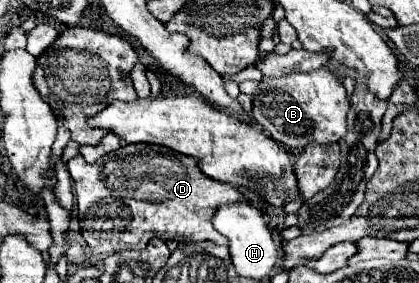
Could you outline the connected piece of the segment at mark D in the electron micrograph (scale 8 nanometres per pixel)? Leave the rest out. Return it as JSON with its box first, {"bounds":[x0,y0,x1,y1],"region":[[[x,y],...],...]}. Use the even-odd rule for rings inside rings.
{"bounds":[67,144,249,254],"region":[[[125,144],[121,152],[107,154],[99,162],[85,162],[83,156],[75,156],[67,162],[71,172],[77,206],[79,206],[79,226],[85,242],[95,254],[115,254],[119,250],[143,250],[151,238],[179,238],[183,242],[201,242],[211,240],[215,244],[227,244],[211,224],[215,210],[223,202],[249,202],[249,198],[239,192],[235,186],[227,182],[213,180],[205,176],[197,160],[191,156],[183,156],[179,152],[167,150],[163,146],[149,146],[149,144]]]}

